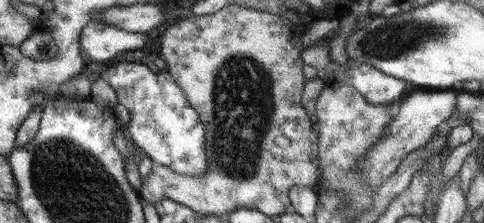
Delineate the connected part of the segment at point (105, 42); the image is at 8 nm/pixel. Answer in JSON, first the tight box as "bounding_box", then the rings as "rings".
{"bounding_box":[80,21,150,62],"rings":[[[90,21],[80,34],[80,46],[90,60],[106,62],[112,56],[126,53],[128,50],[144,50],[150,40],[143,33],[128,33],[114,26],[106,25],[104,21]]]}

